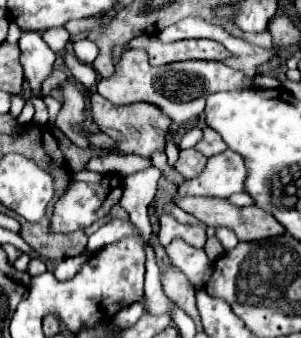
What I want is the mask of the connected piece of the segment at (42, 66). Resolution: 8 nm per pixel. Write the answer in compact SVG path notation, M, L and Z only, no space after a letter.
M22 33L18 45L22 51L20 63L24 67L24 77L28 79L32 93L36 95L40 91L42 81L50 75L56 55L38 33Z

